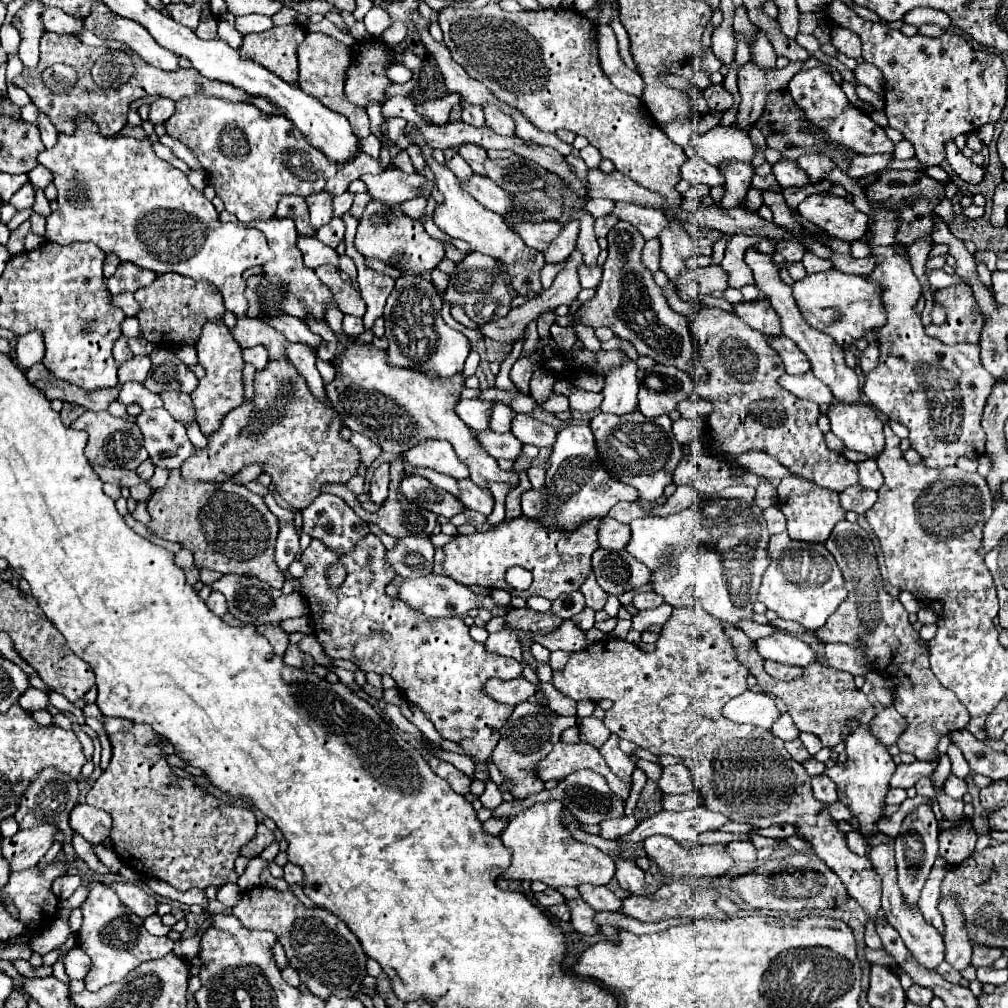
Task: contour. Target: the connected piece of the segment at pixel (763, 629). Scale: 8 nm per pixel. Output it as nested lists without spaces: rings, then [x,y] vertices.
[[[739,620],[737,628],[741,628],[751,640],[755,638],[761,638],[761,636],[767,636],[767,634],[773,634],[773,626],[769,624],[757,624],[757,622],[751,622],[751,620]]]

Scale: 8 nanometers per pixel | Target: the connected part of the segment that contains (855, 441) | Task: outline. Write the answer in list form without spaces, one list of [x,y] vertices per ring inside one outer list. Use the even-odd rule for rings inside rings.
[[[833,400],[831,402],[831,432],[839,436],[849,450],[861,452],[867,458],[877,458],[885,450],[883,422],[873,408],[867,408],[867,402],[847,404]]]

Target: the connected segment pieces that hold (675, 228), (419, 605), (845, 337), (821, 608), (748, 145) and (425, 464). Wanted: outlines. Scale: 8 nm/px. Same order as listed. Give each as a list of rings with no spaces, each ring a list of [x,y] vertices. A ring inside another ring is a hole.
[[[667,216],[671,226],[661,232],[661,270],[667,274],[669,284],[677,286],[677,276],[685,270],[685,262],[695,256],[695,244],[681,224]]]
[[[431,572],[429,576],[411,576],[409,582],[405,584],[405,580],[397,586],[399,598],[413,610],[419,610],[421,614],[425,614],[427,618],[451,618],[451,616],[461,616],[471,608],[487,608],[493,612],[493,616],[505,614],[509,612],[509,608],[497,608],[493,604],[493,600],[489,596],[479,596],[475,592],[471,592],[471,588],[455,582],[449,576],[441,576]]]
[[[837,268],[807,274],[805,278],[797,280],[791,290],[793,298],[805,316],[805,322],[811,328],[831,336],[841,348],[851,348],[857,340],[865,338],[865,332],[879,332],[887,324],[887,308],[881,302],[881,284],[873,282],[867,276],[853,276],[845,274]]]
[[[787,532],[771,536],[767,554],[771,564],[761,578],[757,600],[763,602],[767,610],[773,610],[779,618],[795,620],[807,630],[821,628],[847,598],[843,576],[833,554],[823,544],[789,540]]]
[[[715,126],[705,134],[693,136],[691,146],[709,164],[721,164],[721,160],[753,160],[757,154],[757,144],[741,132],[737,126]]]
[[[423,440],[421,444],[403,452],[403,460],[417,468],[431,468],[435,472],[453,476],[453,478],[469,478],[469,470],[459,462],[453,446],[445,440]]]

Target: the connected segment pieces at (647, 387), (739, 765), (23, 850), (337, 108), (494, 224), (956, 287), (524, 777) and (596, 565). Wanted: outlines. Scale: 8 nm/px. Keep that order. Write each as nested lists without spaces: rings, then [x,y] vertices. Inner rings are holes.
[[[655,364],[653,368],[639,370],[639,412],[647,418],[669,414],[675,406],[693,394],[695,382],[675,366]]]
[[[675,608],[671,618],[665,622],[665,630],[661,632],[653,652],[641,652],[627,640],[607,638],[587,646],[585,650],[571,652],[565,668],[553,672],[551,682],[559,692],[577,702],[603,698],[613,700],[611,712],[605,712],[603,718],[605,726],[619,738],[631,740],[657,756],[681,756],[695,778],[695,788],[703,796],[705,808],[723,812],[735,822],[747,822],[759,828],[781,822],[795,824],[799,836],[811,840],[817,856],[841,878],[849,896],[867,912],[869,918],[875,918],[881,908],[881,878],[873,872],[867,856],[857,856],[847,848],[845,834],[837,830],[823,804],[813,798],[811,778],[805,768],[787,754],[783,740],[773,736],[769,730],[751,724],[737,724],[721,714],[723,706],[733,696],[747,690],[747,672],[749,670],[735,660],[733,646],[723,634],[719,620],[713,620],[701,608]]]
[[[37,824],[35,828],[19,830],[13,838],[1,840],[1,854],[9,860],[11,870],[27,870],[45,856],[57,832],[53,824]]]
[[[317,32],[317,34],[305,36],[301,46],[297,48],[297,58],[299,58],[297,86],[303,92],[321,100],[321,104],[325,104],[329,110],[343,114],[351,122],[351,128],[353,128],[357,138],[367,138],[371,132],[369,132],[369,118],[367,118],[365,108],[351,104],[345,96],[345,76],[347,76],[347,70],[351,66],[351,48],[333,36]]]
[[[413,130],[411,134],[411,140],[415,146],[421,148],[423,152],[423,158],[425,158],[425,164],[429,166],[429,170],[433,172],[435,176],[435,186],[439,190],[439,194],[443,196],[443,202],[437,202],[435,206],[435,212],[433,212],[433,222],[445,232],[449,234],[451,238],[459,238],[459,240],[465,240],[471,250],[475,252],[481,252],[481,254],[487,254],[487,256],[493,256],[497,258],[499,262],[505,264],[509,276],[511,276],[511,286],[519,292],[519,294],[529,294],[529,296],[537,296],[541,292],[541,284],[539,284],[539,270],[545,266],[545,260],[543,260],[543,254],[525,246],[523,240],[511,230],[511,226],[505,222],[503,216],[497,216],[495,212],[487,210],[485,206],[481,206],[473,196],[469,196],[457,176],[453,176],[453,172],[449,172],[449,168],[445,168],[445,164],[439,164],[435,158],[433,158],[433,150],[425,144],[423,136]]]
[[[954,284],[932,292],[935,302],[947,308],[947,322],[943,326],[927,326],[925,332],[943,340],[945,344],[979,342],[983,328],[983,316],[979,304],[967,284]]]
[[[523,702],[513,710],[507,724],[501,728],[499,744],[493,750],[493,762],[503,776],[509,776],[513,780],[511,794],[517,800],[525,800],[545,788],[543,782],[533,774],[533,768],[551,752],[553,742],[559,742],[561,732],[569,726],[575,726],[575,722],[577,716],[559,716],[547,706],[535,706],[529,702]]]
[[[599,548],[593,552],[593,572],[597,576],[599,586],[607,594],[615,596],[645,586],[653,574],[627,550],[609,552],[607,548]]]

